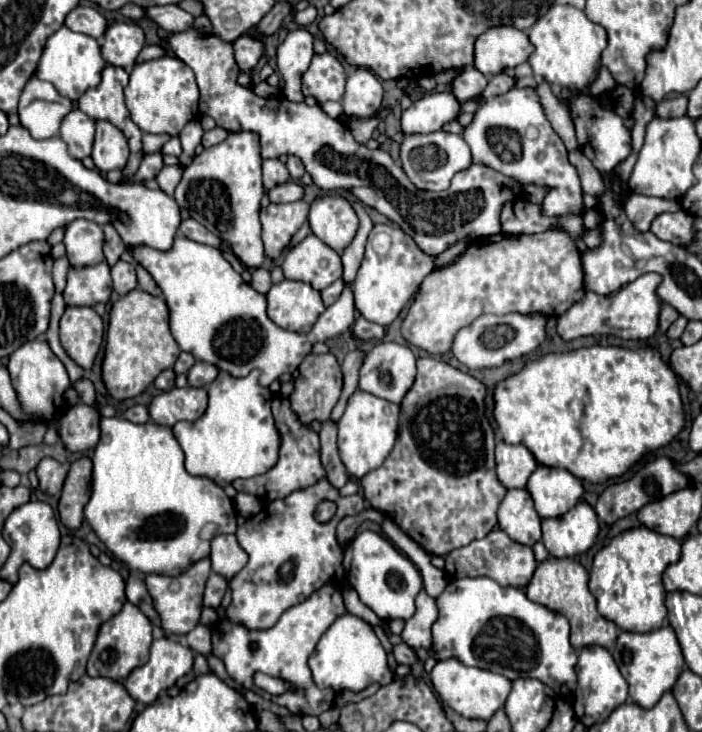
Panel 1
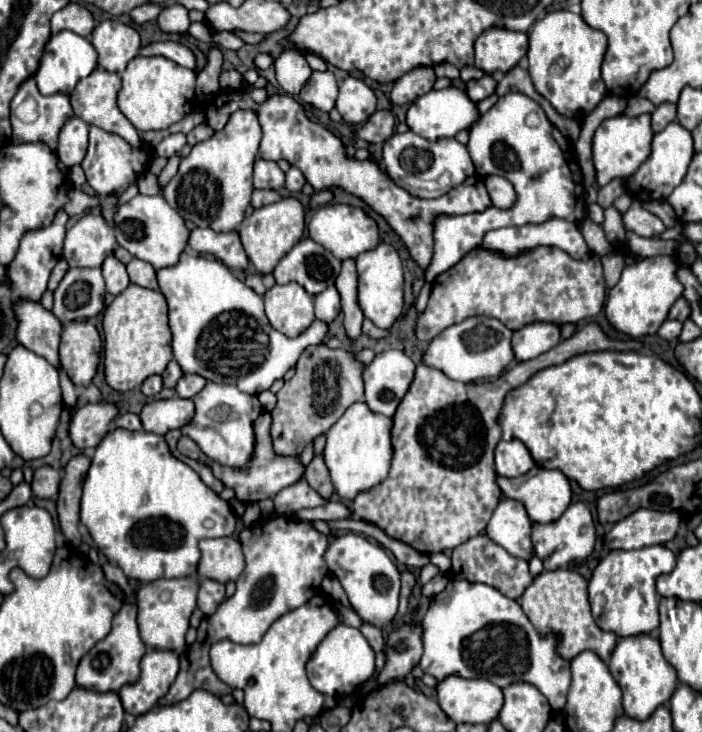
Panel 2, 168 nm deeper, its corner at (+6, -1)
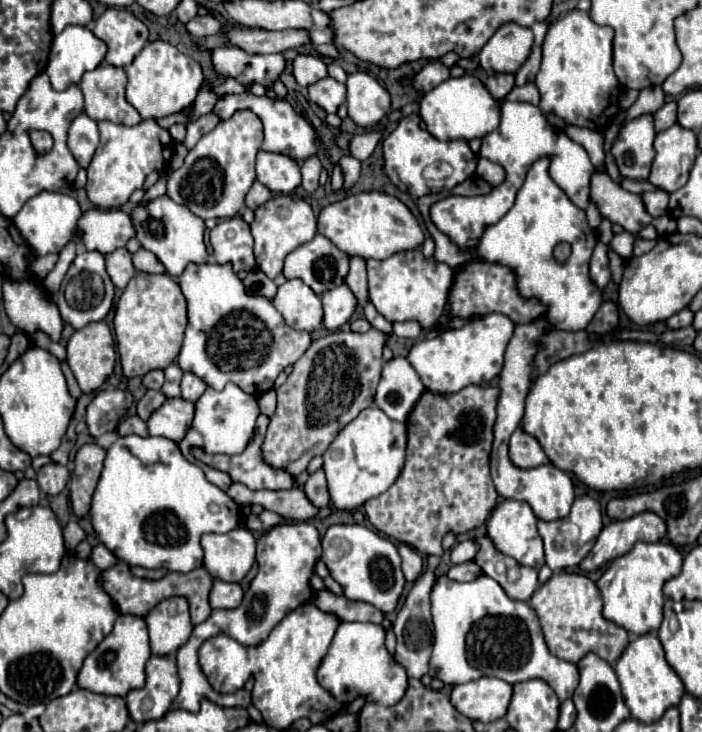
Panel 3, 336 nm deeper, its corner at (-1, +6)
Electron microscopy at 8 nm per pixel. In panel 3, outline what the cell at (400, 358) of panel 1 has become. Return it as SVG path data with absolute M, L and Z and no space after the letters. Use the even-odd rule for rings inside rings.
M392 357L384 363L374 403L388 417L406 421L420 393L424 393L424 387L410 361L406 357Z

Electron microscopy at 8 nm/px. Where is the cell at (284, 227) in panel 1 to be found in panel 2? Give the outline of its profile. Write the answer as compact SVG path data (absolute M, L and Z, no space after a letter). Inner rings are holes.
M293 196L281 198L275 204L253 210L253 214L245 218L239 226L243 248L259 274L271 274L273 268L277 266L277 260L281 260L281 256L285 256L285 252L289 252L289 248L293 248L293 244L301 240L303 232L305 232L305 208Z

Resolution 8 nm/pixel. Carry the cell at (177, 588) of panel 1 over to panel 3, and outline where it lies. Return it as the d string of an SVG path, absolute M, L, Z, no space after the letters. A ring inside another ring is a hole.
M168 597L144 617L152 653L176 653L192 635L190 607L186 597Z

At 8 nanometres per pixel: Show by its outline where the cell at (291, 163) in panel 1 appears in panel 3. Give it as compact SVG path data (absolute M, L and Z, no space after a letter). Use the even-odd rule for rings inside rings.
M310 157L304 161L304 165L300 167L300 173L302 173L302 187L306 191L314 191L318 187L318 177L320 177L320 159L318 157Z

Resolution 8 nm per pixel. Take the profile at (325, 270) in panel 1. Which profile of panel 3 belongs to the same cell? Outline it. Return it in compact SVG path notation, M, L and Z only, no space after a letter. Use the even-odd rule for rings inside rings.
M316 235L312 241L300 245L284 261L286 279L302 279L316 295L342 285L346 273L348 255L324 235Z

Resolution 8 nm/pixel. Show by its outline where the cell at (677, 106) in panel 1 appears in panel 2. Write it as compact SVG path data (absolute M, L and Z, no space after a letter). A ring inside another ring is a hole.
M675 104L657 106L655 112L651 114L653 132L661 132L661 128L665 128L665 124L671 124L675 118L677 118L677 106Z

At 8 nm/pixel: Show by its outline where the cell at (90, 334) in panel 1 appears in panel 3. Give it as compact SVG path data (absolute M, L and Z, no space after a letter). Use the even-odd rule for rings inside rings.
M104 321L88 323L86 327L76 329L66 343L66 351L66 361L82 393L98 389L114 371L114 339Z

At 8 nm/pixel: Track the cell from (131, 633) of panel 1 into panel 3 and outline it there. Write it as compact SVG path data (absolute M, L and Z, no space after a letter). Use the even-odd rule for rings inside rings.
M120 615L112 633L84 659L78 673L78 687L92 693L108 693L124 697L130 689L140 689L144 685L144 665L152 655L148 645L146 623L138 615Z

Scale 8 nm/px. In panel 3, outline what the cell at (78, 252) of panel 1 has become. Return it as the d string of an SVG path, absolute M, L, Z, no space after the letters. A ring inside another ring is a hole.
M92 207L78 219L78 243L86 251L108 255L124 247L130 237L134 237L132 221L122 209Z

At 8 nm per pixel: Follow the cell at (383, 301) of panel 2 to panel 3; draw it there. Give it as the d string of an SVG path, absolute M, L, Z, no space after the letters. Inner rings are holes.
M420 249L400 251L388 259L368 259L368 291L370 301L388 321L418 321L424 329L432 329L448 301L454 271L436 259L424 259Z

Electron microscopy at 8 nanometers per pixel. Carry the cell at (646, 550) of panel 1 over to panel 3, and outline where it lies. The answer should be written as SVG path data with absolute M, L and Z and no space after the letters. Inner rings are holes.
M638 541L628 553L610 561L608 569L598 579L598 589L604 599L602 615L608 621L636 635L658 631L662 621L662 607L664 607L662 587L668 579L676 577L680 569L682 569L682 555L672 543Z

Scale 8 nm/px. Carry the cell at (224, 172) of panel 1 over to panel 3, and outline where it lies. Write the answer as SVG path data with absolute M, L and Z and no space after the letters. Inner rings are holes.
M252 111L234 113L228 121L206 133L194 149L190 149L184 165L170 173L168 195L186 205L194 215L206 219L226 219L242 211L246 193L256 181L256 153L260 151L264 139L264 125Z

